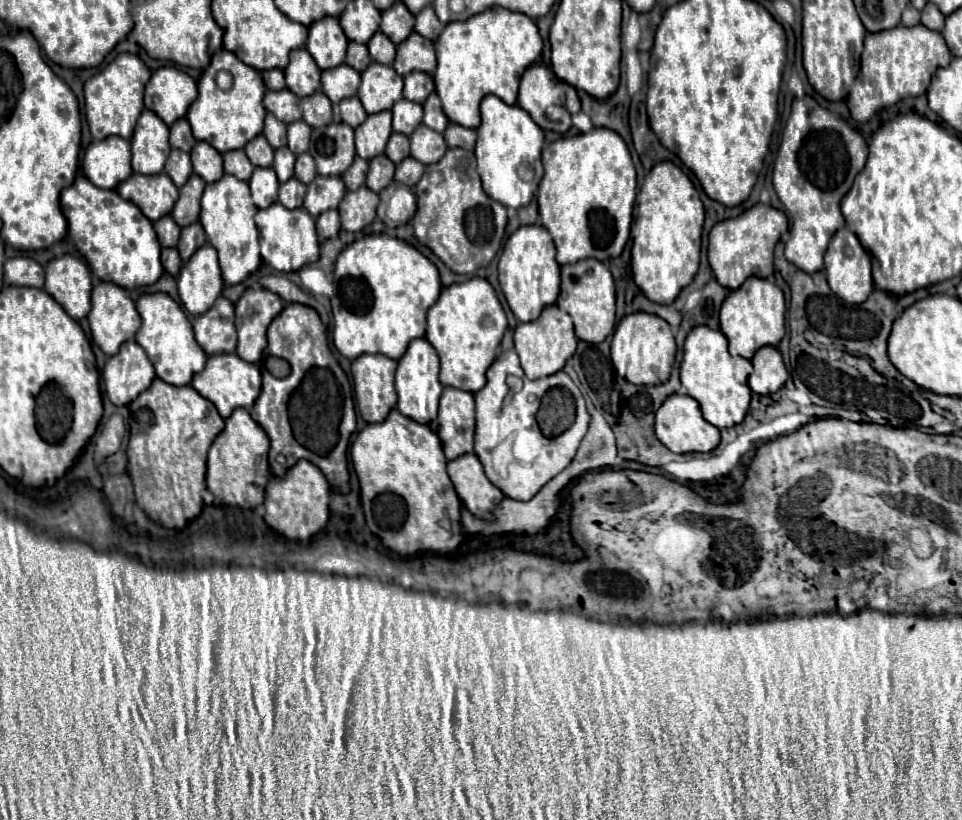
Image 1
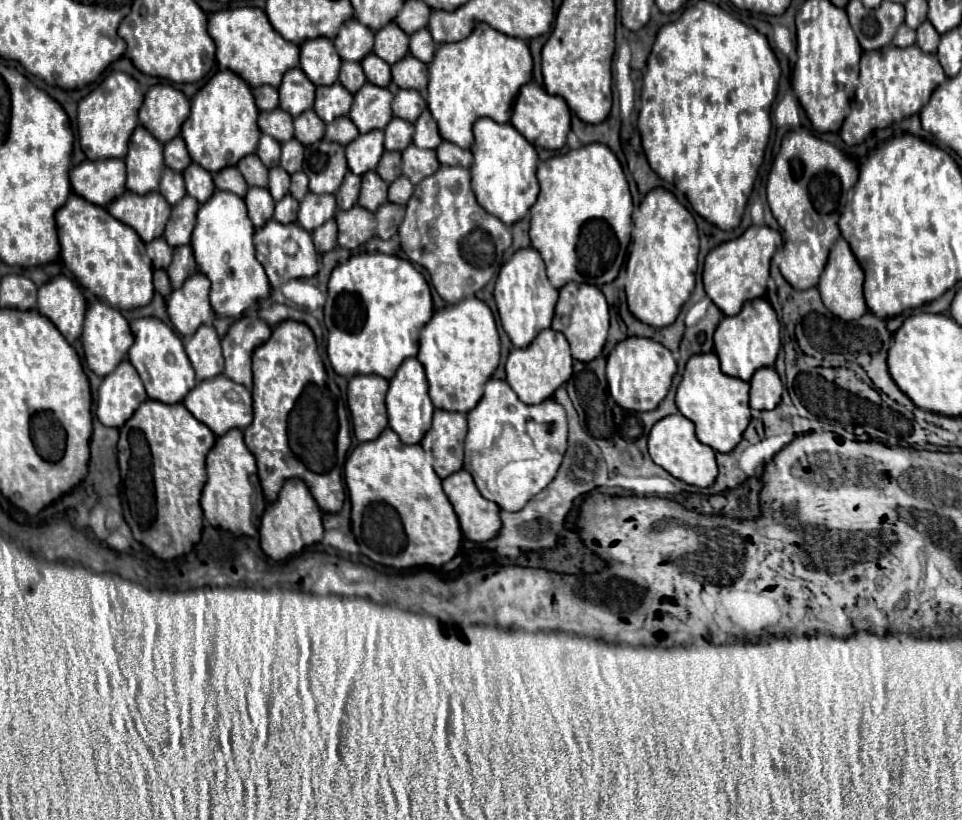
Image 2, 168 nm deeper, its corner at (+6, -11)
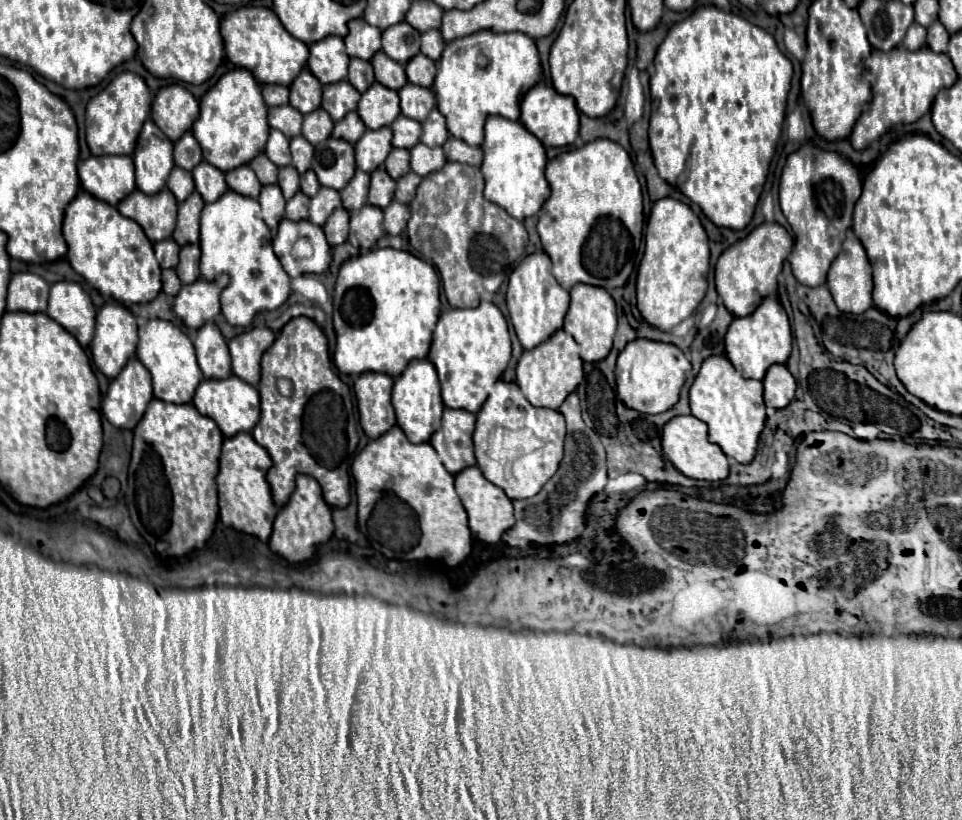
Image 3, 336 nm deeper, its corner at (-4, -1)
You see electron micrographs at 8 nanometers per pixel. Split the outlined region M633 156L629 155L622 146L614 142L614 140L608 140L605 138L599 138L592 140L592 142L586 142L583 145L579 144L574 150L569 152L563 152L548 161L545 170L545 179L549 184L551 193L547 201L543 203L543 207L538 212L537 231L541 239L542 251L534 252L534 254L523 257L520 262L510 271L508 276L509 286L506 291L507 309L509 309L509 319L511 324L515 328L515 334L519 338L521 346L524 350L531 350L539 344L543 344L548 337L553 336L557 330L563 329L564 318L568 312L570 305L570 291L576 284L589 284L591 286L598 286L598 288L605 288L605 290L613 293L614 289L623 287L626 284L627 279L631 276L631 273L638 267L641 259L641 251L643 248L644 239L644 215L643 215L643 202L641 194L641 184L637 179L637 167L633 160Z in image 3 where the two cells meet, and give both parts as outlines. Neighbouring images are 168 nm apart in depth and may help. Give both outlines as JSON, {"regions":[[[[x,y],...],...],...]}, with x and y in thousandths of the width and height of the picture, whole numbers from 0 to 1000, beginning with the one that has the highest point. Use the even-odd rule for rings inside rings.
{"regions":[[[[623,168],[607,178],[602,176],[597,183],[570,196],[565,212],[573,235],[559,259],[557,278],[563,306],[573,316],[575,337],[586,354],[594,355],[599,346],[612,346],[637,357],[638,352],[651,346],[665,322],[670,267],[667,229],[658,194],[638,171]]],[[[565,306],[544,313],[530,330],[526,355],[529,389],[535,400],[545,427],[552,427],[564,420],[579,402],[585,401],[586,388],[593,372],[593,355],[586,354],[574,333],[574,320]]]]}

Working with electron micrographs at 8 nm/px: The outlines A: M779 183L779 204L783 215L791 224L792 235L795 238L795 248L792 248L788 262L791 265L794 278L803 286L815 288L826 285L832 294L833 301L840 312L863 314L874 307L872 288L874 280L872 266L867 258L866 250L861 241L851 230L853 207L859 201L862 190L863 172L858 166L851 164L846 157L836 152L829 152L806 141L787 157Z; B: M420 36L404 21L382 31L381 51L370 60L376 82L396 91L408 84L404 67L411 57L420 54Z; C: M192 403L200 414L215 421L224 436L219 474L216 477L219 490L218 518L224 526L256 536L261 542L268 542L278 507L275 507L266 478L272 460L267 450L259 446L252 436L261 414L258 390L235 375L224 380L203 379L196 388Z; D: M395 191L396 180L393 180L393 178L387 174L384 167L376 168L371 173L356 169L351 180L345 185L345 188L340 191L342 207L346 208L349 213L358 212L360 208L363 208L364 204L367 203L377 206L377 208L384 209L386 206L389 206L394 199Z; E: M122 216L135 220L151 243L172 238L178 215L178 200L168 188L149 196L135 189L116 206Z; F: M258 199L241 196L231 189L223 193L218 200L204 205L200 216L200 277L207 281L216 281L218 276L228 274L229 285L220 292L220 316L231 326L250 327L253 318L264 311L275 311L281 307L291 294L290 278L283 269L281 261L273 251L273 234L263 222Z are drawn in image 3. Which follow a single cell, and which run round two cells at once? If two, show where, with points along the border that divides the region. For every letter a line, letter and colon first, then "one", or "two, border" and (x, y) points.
A: two, border (849, 228), (845, 233), (839, 252), (828, 267), (825, 276), (826, 284)
B: two, border (381, 51), (384, 51), (404, 66)
C: two, border (251, 433), (249, 431), (239, 431), (231, 437), (224, 439)
D: two, border (370, 173), (367, 193), (368, 202)
E: one
F: one

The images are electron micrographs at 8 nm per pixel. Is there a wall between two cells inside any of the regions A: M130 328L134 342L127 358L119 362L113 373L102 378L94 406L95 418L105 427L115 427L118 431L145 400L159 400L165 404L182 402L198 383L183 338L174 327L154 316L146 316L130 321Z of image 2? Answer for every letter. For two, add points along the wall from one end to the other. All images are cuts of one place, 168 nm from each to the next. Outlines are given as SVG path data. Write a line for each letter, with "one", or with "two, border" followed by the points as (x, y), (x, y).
A: two, border (127, 358), (142, 381), (148, 398)

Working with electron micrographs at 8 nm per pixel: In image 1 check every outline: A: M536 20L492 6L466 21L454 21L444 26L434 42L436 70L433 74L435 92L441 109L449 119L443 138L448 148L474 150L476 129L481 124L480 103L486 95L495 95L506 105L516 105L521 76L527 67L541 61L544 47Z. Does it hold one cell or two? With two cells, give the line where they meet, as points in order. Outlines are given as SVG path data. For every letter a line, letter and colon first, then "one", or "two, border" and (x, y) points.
A: two, border (450, 122), (456, 122), (466, 128), (473, 128), (475, 130)

